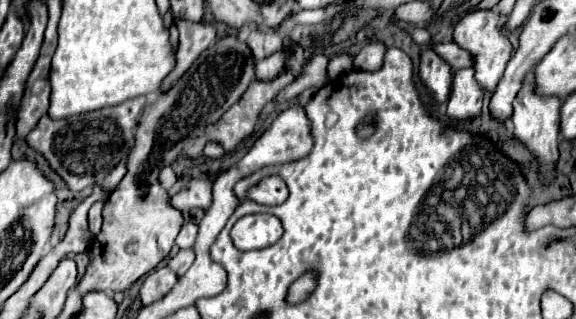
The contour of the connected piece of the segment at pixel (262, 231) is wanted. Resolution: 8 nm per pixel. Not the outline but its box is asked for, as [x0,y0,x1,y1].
[232,215,283,251]

